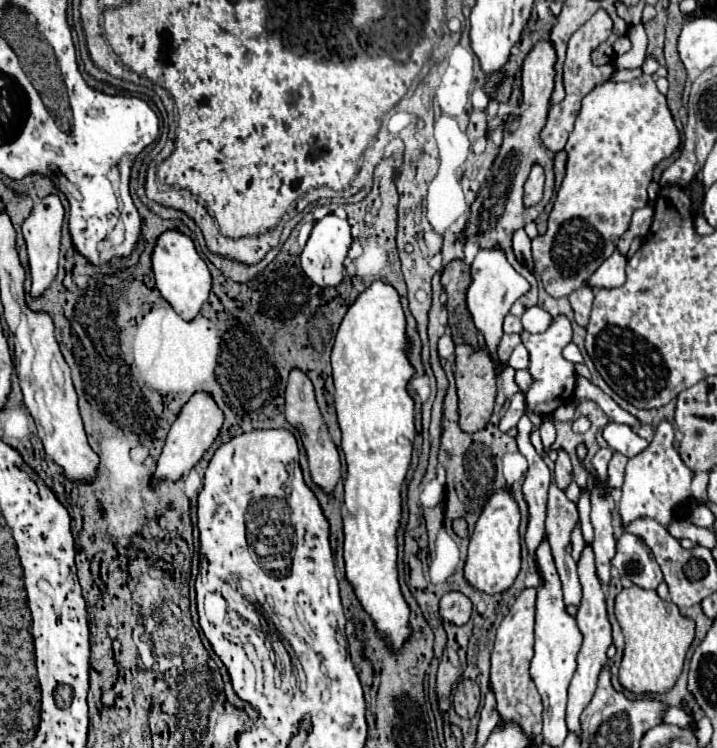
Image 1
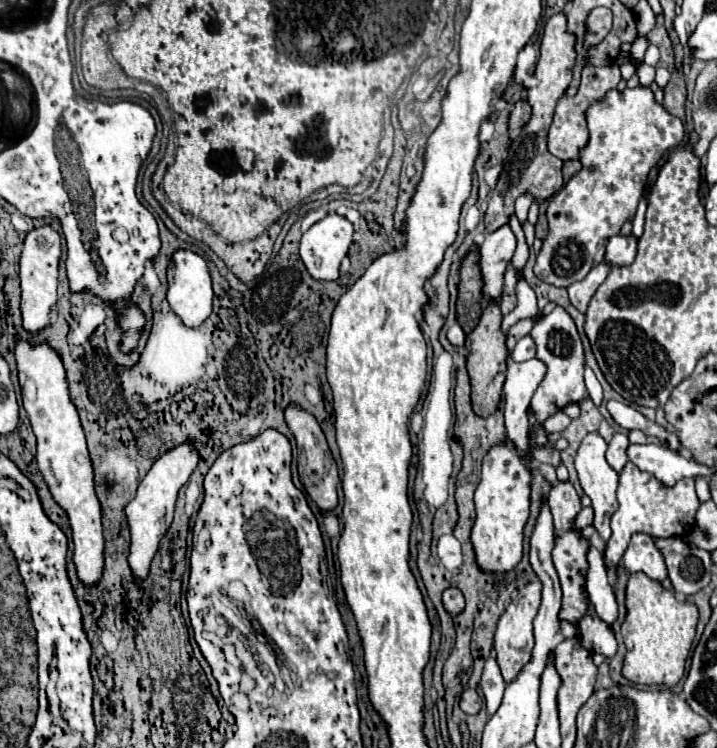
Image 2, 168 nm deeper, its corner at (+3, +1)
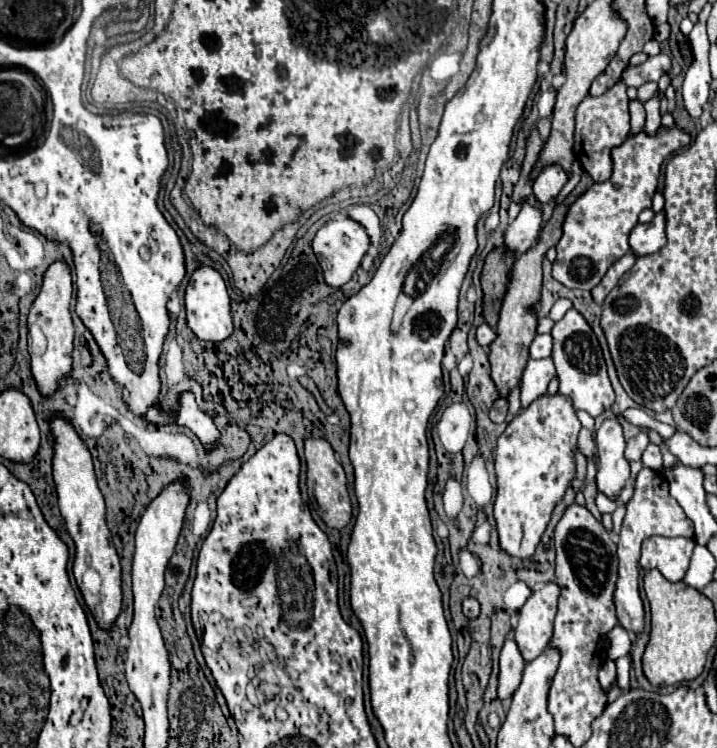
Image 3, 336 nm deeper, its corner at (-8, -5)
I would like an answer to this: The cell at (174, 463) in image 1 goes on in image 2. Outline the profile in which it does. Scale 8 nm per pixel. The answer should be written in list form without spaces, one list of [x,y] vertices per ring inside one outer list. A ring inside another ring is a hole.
[[[186,439],[184,443],[168,449],[162,457],[158,457],[158,461],[152,465],[152,469],[140,481],[136,497],[126,505],[126,517],[128,517],[130,533],[132,533],[128,561],[130,561],[136,581],[142,581],[148,575],[148,567],[158,549],[158,543],[172,523],[176,495],[178,495],[180,487],[188,481],[190,473],[196,469],[198,461],[200,461],[200,455],[198,455],[198,449],[192,439]]]

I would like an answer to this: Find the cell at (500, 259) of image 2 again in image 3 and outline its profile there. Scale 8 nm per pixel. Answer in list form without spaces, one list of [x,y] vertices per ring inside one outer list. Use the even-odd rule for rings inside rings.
[[[523,205],[517,219],[505,231],[507,249],[511,249],[515,255],[521,255],[531,249],[539,237],[541,221],[541,209],[533,205]]]

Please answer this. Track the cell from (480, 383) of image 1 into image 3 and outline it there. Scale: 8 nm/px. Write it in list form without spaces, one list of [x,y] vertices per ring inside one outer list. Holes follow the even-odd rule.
[[[583,173],[581,181],[577,183],[577,187],[569,193],[567,199],[555,207],[553,217],[545,223],[541,237],[537,241],[535,247],[531,247],[529,251],[525,251],[523,255],[519,255],[515,259],[513,265],[513,273],[511,273],[511,281],[509,281],[509,289],[507,295],[503,299],[503,307],[501,307],[501,317],[499,317],[499,325],[497,325],[497,339],[491,343],[489,347],[489,361],[491,361],[491,377],[501,393],[501,399],[493,403],[491,407],[491,421],[493,423],[503,423],[505,415],[507,415],[507,393],[521,381],[521,375],[525,371],[527,359],[529,359],[529,351],[527,351],[527,337],[529,343],[535,339],[537,335],[537,313],[535,313],[535,305],[541,299],[541,283],[543,283],[543,269],[541,263],[545,259],[545,253],[549,247],[555,247],[561,239],[561,229],[563,229],[563,222],[568,211],[571,201],[575,201],[579,195],[583,195],[589,187],[593,185],[591,175]],[[569,199],[569,200],[568,200]],[[571,200],[571,201],[570,201]]]

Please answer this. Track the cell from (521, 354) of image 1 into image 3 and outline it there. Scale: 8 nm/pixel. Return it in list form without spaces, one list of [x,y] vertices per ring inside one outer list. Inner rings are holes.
[[[537,335],[531,343],[531,357],[533,359],[545,359],[545,357],[551,357],[551,345],[553,345],[553,339],[551,335]]]

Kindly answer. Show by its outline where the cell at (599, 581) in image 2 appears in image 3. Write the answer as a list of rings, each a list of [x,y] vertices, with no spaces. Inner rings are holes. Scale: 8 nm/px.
[[[615,627],[609,637],[607,637],[607,657],[609,659],[619,659],[623,655],[627,655],[631,649],[631,639],[629,639],[629,633],[623,629],[623,627]]]

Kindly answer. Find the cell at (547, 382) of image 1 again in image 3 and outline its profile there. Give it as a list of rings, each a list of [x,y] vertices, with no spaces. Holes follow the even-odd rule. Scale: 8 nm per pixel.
[[[569,309],[565,317],[555,323],[551,335],[553,335],[553,361],[559,377],[559,393],[569,395],[573,399],[575,409],[587,411],[591,417],[599,417],[605,409],[609,409],[615,403],[615,393],[593,329],[577,309]]]

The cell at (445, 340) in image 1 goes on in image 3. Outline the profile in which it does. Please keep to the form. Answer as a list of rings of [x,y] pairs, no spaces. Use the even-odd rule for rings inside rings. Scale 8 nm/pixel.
[[[483,323],[483,325],[477,327],[477,341],[479,341],[481,347],[489,347],[489,343],[491,343],[495,337],[497,337],[495,329],[489,327],[487,323]]]

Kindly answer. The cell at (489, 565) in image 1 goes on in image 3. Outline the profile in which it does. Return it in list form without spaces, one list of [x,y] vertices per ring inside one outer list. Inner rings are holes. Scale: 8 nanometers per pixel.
[[[541,395],[529,407],[521,409],[517,417],[507,425],[503,435],[497,441],[497,455],[495,455],[495,473],[497,473],[497,497],[495,497],[495,521],[499,531],[501,549],[513,557],[527,559],[535,553],[535,547],[541,535],[547,529],[551,513],[559,499],[563,499],[567,487],[575,477],[575,449],[577,449],[577,435],[581,423],[575,415],[571,399],[567,395]]]

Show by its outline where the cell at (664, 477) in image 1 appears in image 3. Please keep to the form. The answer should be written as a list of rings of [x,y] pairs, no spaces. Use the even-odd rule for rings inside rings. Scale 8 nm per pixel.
[[[643,469],[635,479],[635,493],[627,503],[627,513],[621,525],[621,539],[619,539],[619,581],[615,591],[615,607],[619,625],[631,633],[643,633],[643,601],[639,595],[639,551],[641,541],[651,535],[663,537],[693,537],[693,523],[685,517],[679,503],[669,495],[667,481],[661,479],[659,473],[651,469]]]

